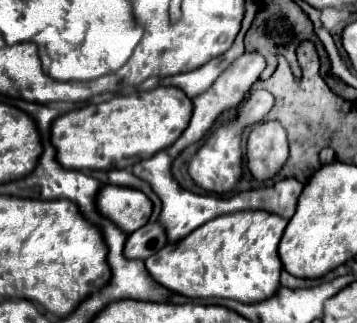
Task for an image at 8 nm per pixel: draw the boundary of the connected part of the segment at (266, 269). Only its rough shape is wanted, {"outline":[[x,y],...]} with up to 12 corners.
{"outline":[[224,214],[146,258],[160,286],[248,304],[280,288],[284,218]]}

